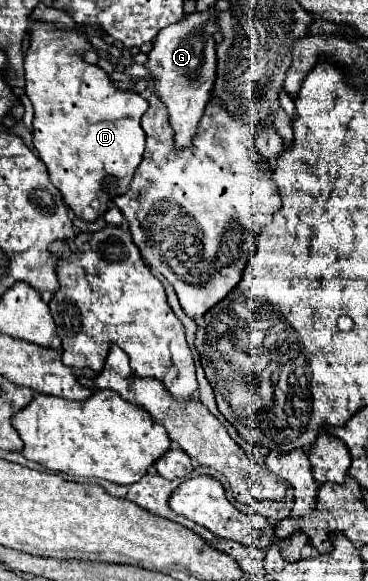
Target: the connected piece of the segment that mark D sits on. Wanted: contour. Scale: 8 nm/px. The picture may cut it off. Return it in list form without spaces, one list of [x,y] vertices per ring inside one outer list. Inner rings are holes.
[[[35,22],[31,28],[31,42],[25,52],[25,94],[35,108],[33,146],[41,162],[47,166],[49,180],[61,192],[65,206],[77,218],[83,222],[95,222],[109,210],[115,196],[129,190],[129,182],[145,150],[141,116],[149,104],[139,94],[113,88],[109,76],[99,66],[83,60],[87,50],[91,50],[91,44],[73,28],[57,30],[55,24]]]

